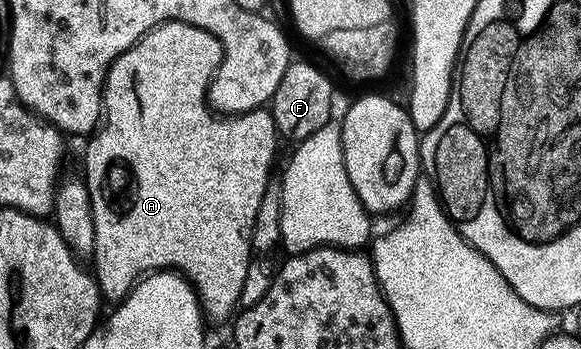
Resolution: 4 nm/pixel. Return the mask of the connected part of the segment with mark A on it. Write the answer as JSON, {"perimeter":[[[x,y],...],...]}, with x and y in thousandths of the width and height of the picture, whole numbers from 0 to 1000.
{"perimeter":[[[284,60],[279,72],[258,83],[234,129],[225,129],[222,146],[215,146],[191,183],[174,269],[174,355],[162,390],[151,401],[158,404],[151,410],[150,441],[143,450],[143,484],[150,493],[146,516],[157,562],[164,653],[160,791],[170,817],[172,842],[182,860],[186,851],[191,868],[210,862],[255,782],[299,777],[327,805],[351,900],[361,917],[365,908],[370,920],[384,920],[406,894],[404,871],[410,868],[411,848],[425,817],[425,779],[432,771],[432,736],[435,739],[432,665],[435,639],[442,628],[442,593],[449,593],[449,559],[456,559],[463,513],[470,504],[472,484],[466,481],[473,473],[473,424],[484,415],[484,395],[473,378],[473,355],[458,309],[403,330],[379,330],[365,315],[358,298],[356,261],[363,252],[363,229],[368,226],[382,175],[380,123],[372,106],[360,100],[360,89],[320,72],[317,60]]]}

